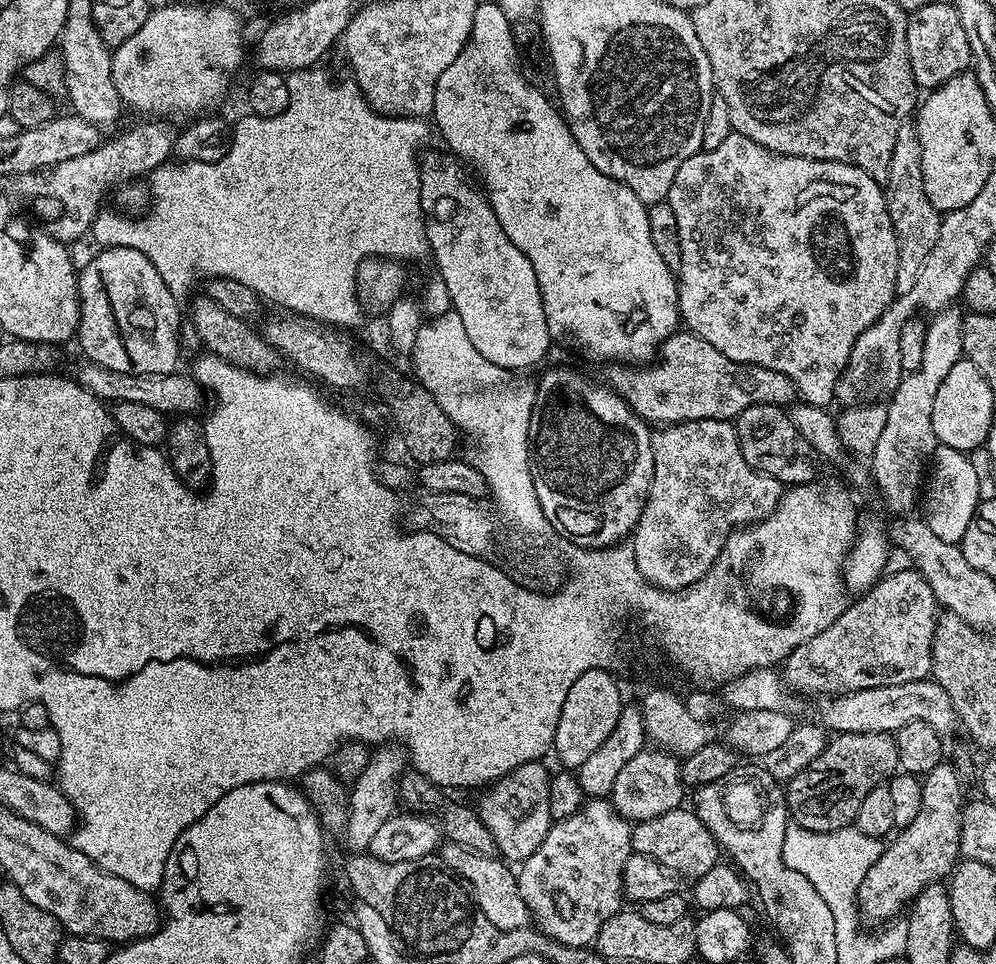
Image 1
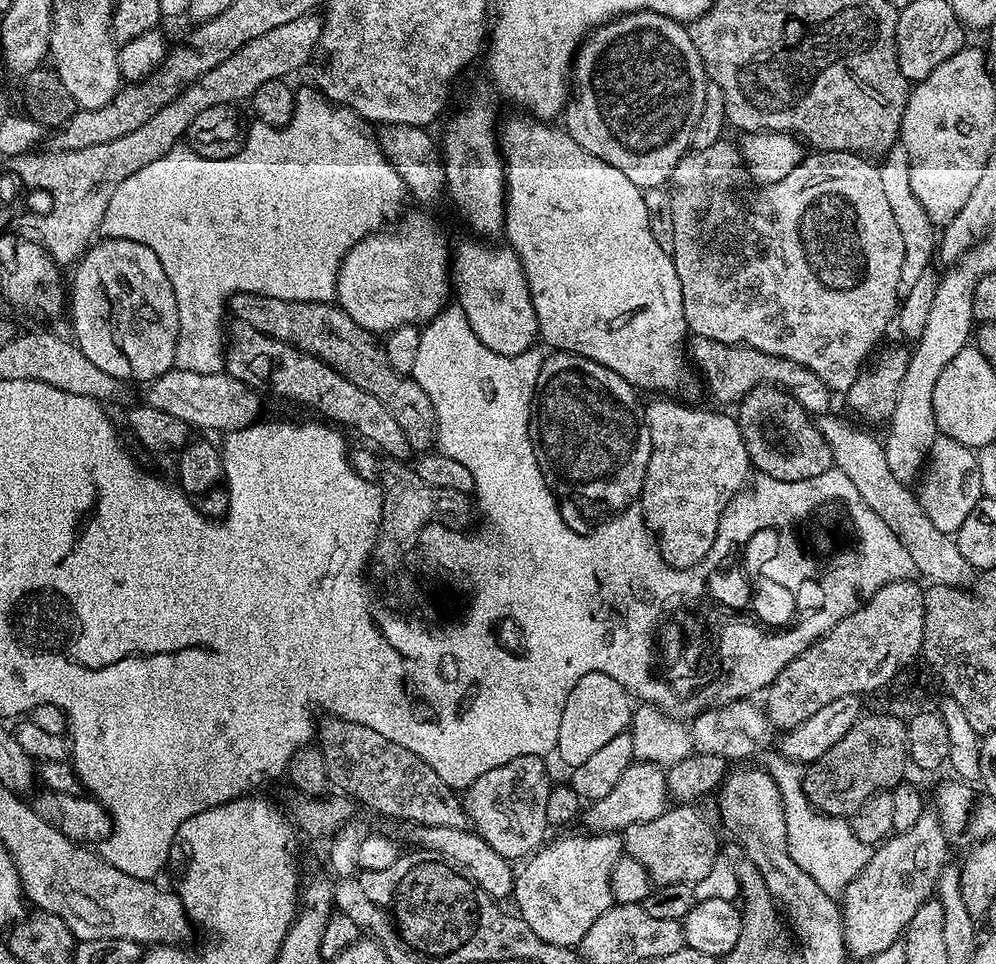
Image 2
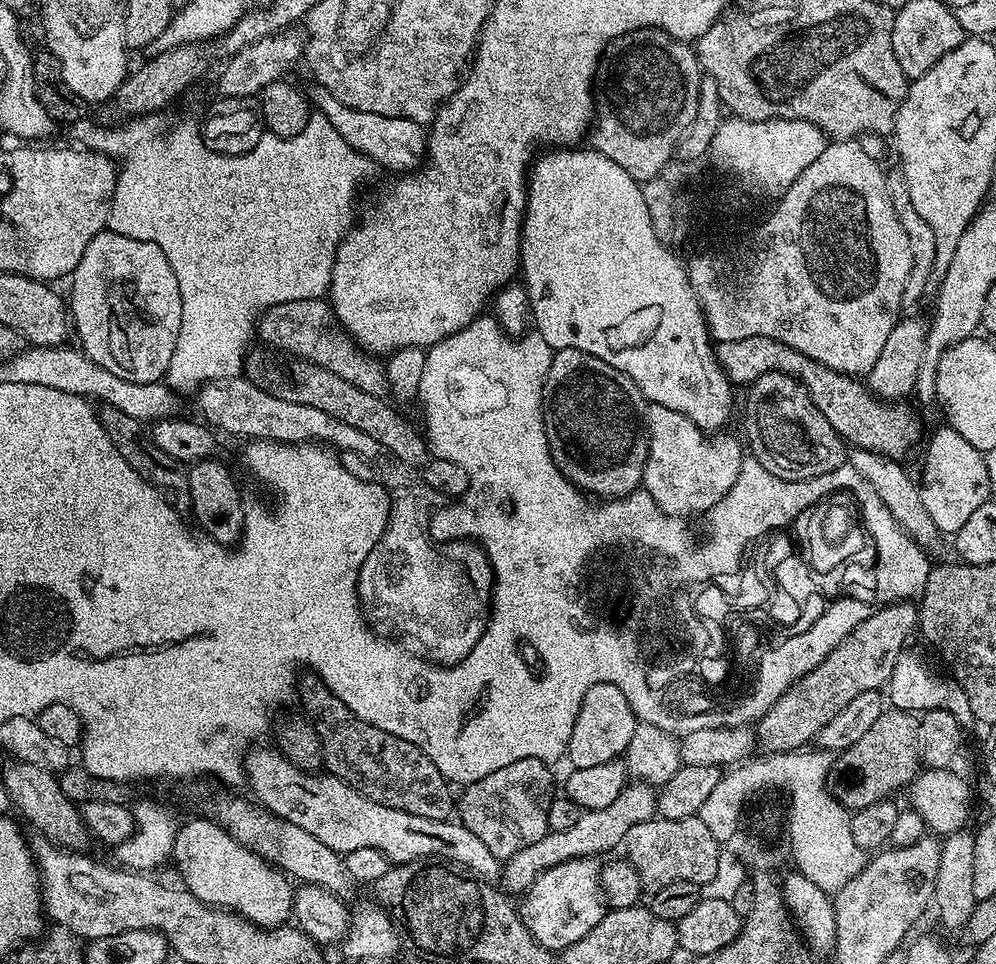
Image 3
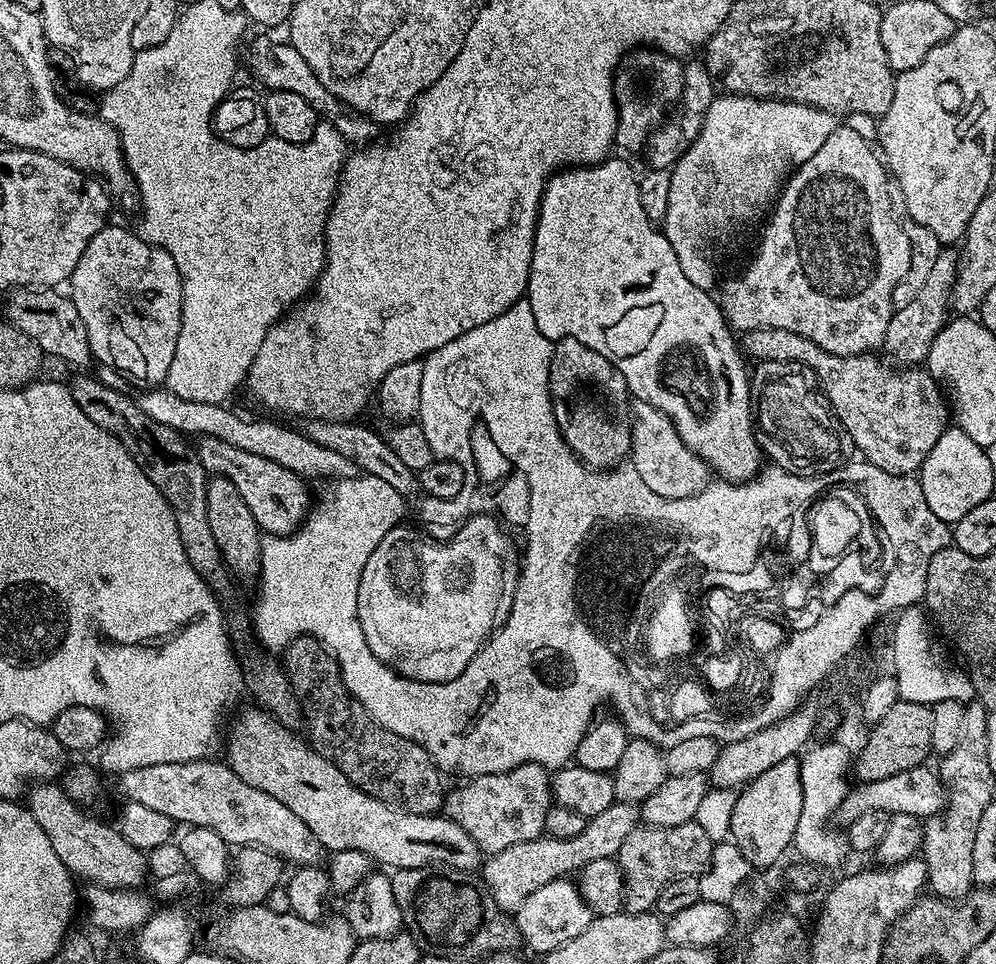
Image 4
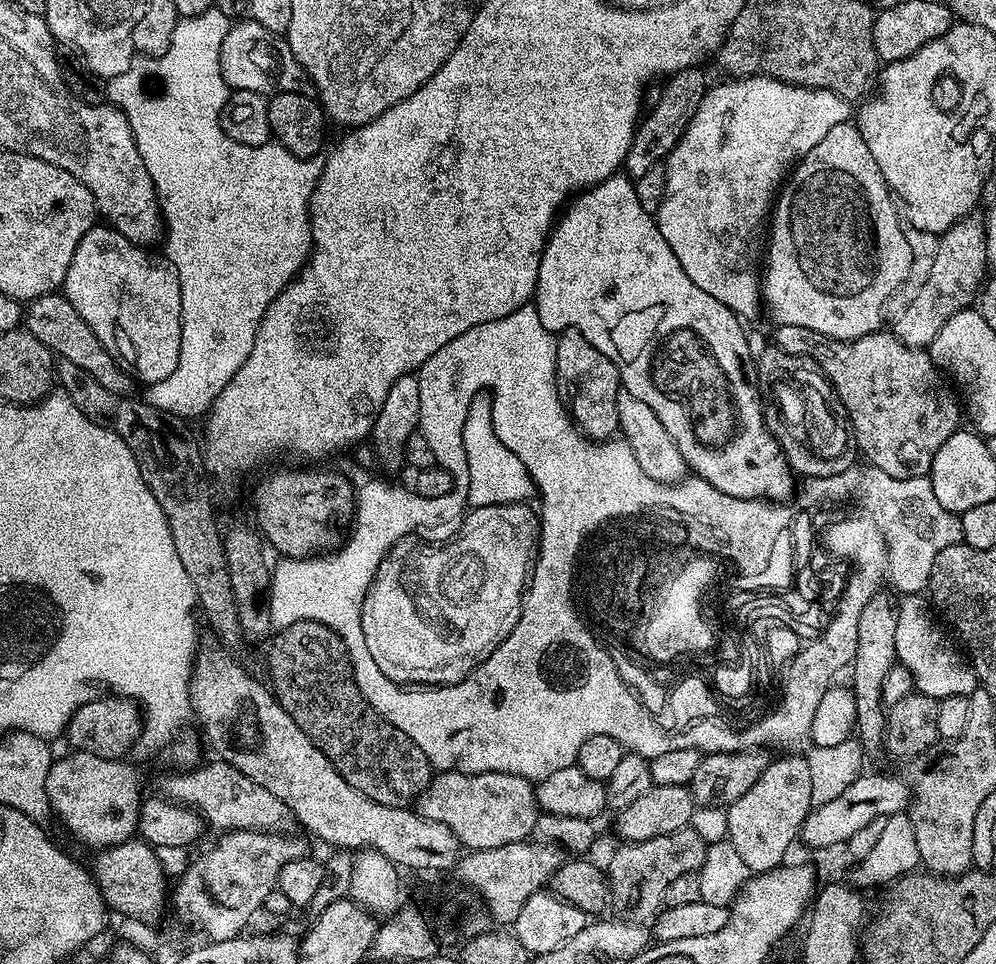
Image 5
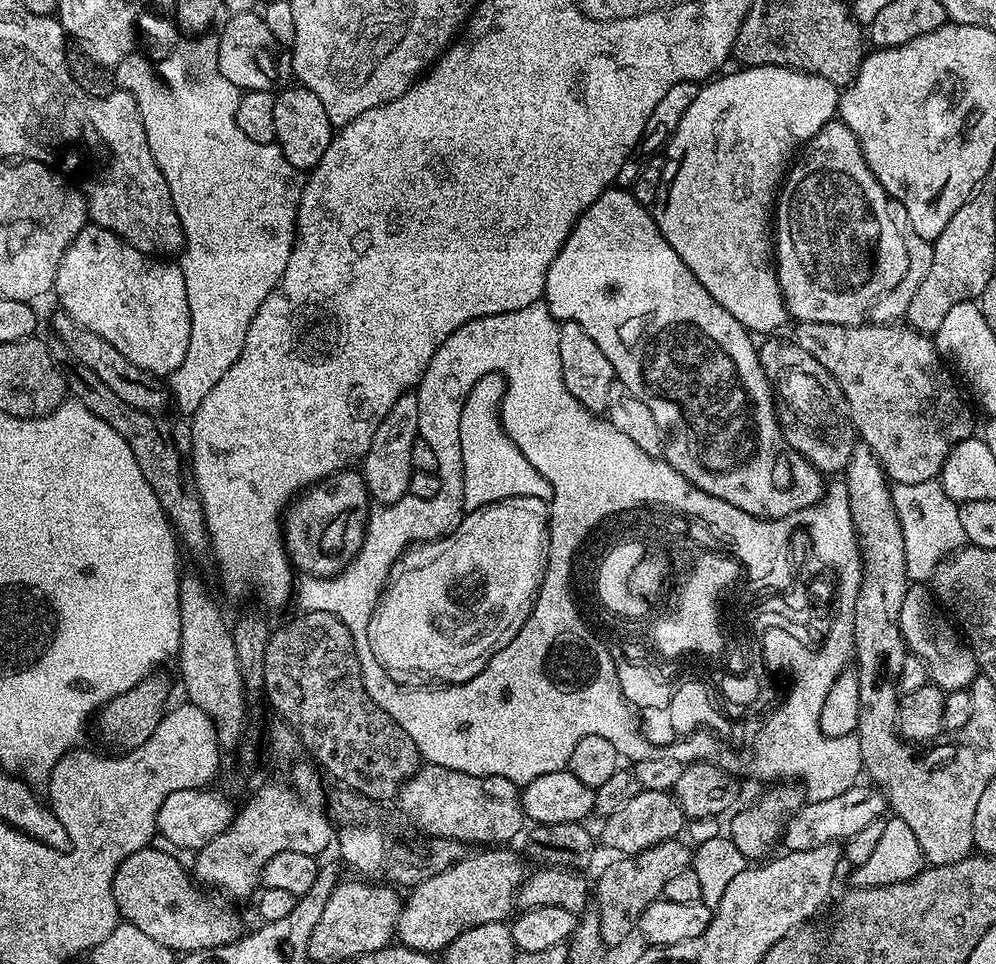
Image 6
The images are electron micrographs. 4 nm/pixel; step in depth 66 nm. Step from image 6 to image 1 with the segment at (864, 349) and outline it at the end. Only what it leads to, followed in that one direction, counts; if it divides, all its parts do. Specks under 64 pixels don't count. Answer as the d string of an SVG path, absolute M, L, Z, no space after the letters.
M677 330L664 339L658 355L647 366L633 366L623 362L611 365L608 372L607 387L617 392L632 407L632 413L649 426L671 426L685 424L691 420L735 421L736 417L755 404L778 404L788 406L797 399L798 393L790 378L772 370L759 368L756 364L739 364L726 354L714 350L706 338L698 338L693 332Z

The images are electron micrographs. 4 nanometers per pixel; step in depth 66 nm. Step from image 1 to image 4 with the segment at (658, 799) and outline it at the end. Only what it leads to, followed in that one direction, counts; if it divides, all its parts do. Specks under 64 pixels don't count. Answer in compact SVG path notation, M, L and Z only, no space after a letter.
M614 803L602 810L602 814L591 817L582 834L574 834L574 838L554 838L545 834L536 840L518 842L514 846L506 846L506 850L491 853L482 864L484 885L503 912L515 913L516 908L522 906L522 902L526 902L526 898L530 898L534 890L546 886L546 882L571 877L579 873L586 866L586 862L594 862L598 858L619 857L620 847L626 842L626 834L630 834L630 830L636 827L637 805Z

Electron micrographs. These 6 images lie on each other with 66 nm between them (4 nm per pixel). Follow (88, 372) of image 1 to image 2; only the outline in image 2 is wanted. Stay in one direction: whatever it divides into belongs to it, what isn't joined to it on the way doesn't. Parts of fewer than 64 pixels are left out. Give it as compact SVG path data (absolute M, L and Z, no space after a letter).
M174 366L157 380L151 381L147 388L146 403L150 407L166 410L166 414L174 414L174 418L182 418L182 422L186 422L192 430L209 428L212 432L227 434L248 428L261 419L261 397L225 371L195 373L194 370Z

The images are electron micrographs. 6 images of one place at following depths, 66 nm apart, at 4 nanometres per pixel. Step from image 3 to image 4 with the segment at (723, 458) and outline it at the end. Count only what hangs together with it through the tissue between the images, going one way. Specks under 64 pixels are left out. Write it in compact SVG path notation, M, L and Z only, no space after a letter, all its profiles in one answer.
M637 399L631 401L630 413L632 418L630 464L654 494L662 494L662 498L671 500L686 500L708 487L710 483L708 465L702 458L698 458L698 454L690 451L686 442L682 442L678 430L672 425L672 419L667 414L650 406L650 402Z

